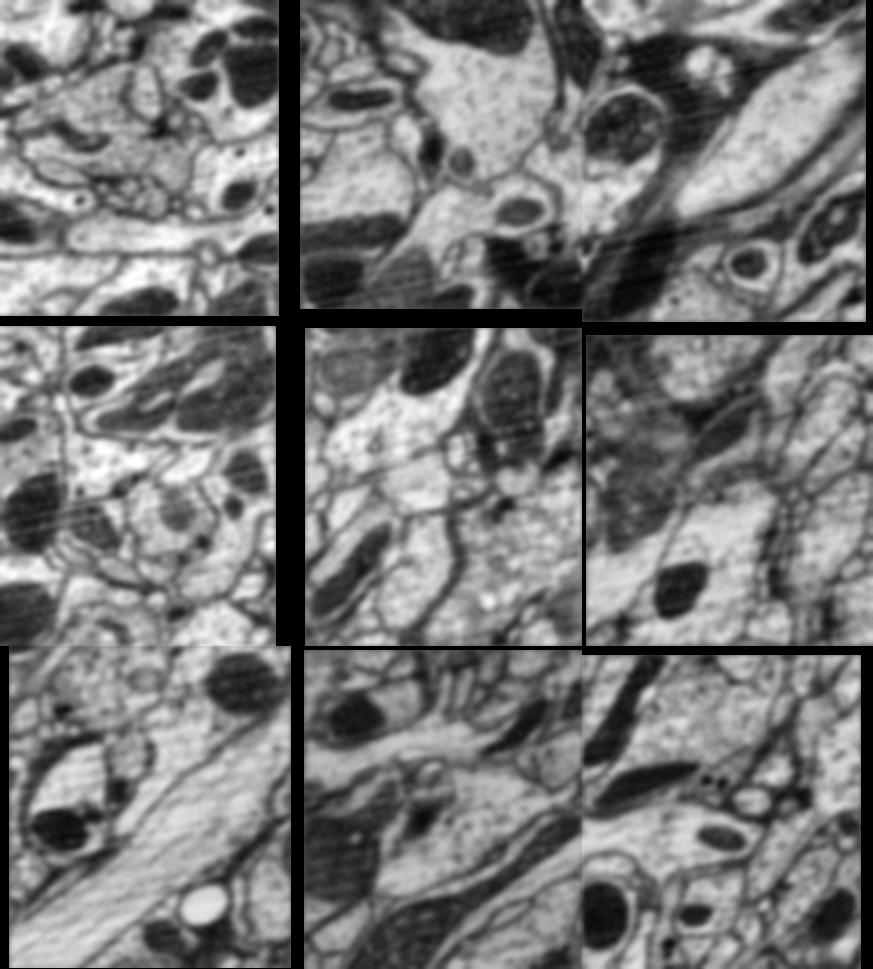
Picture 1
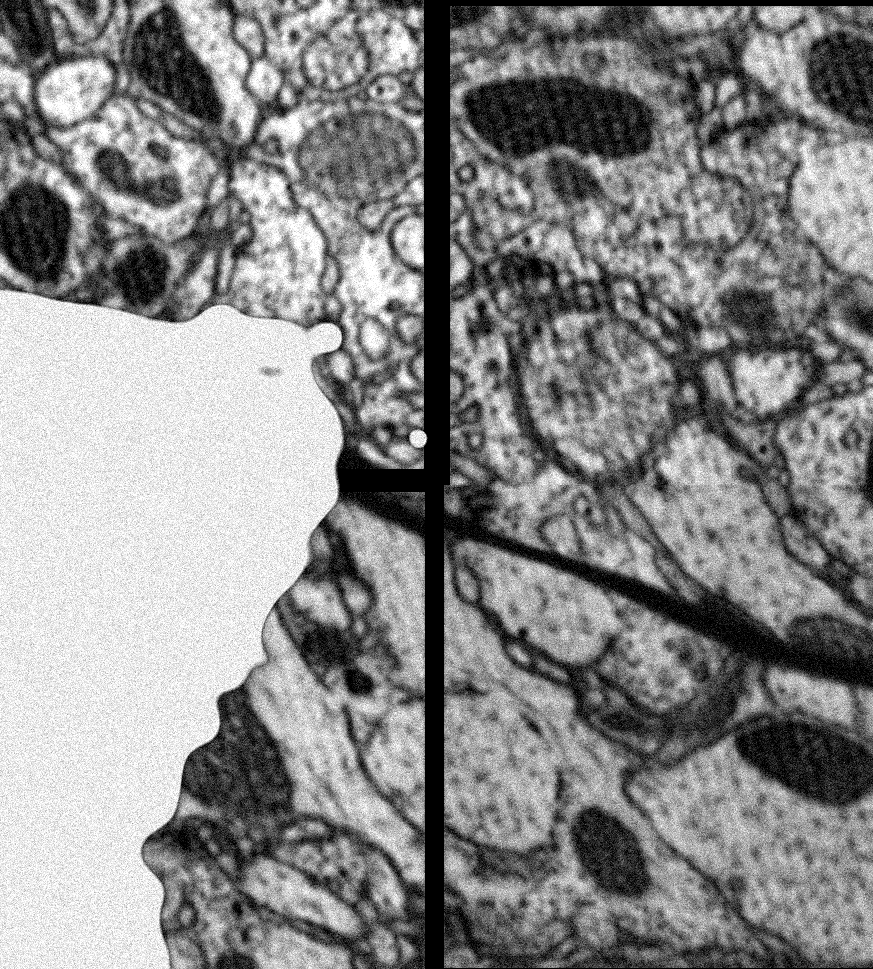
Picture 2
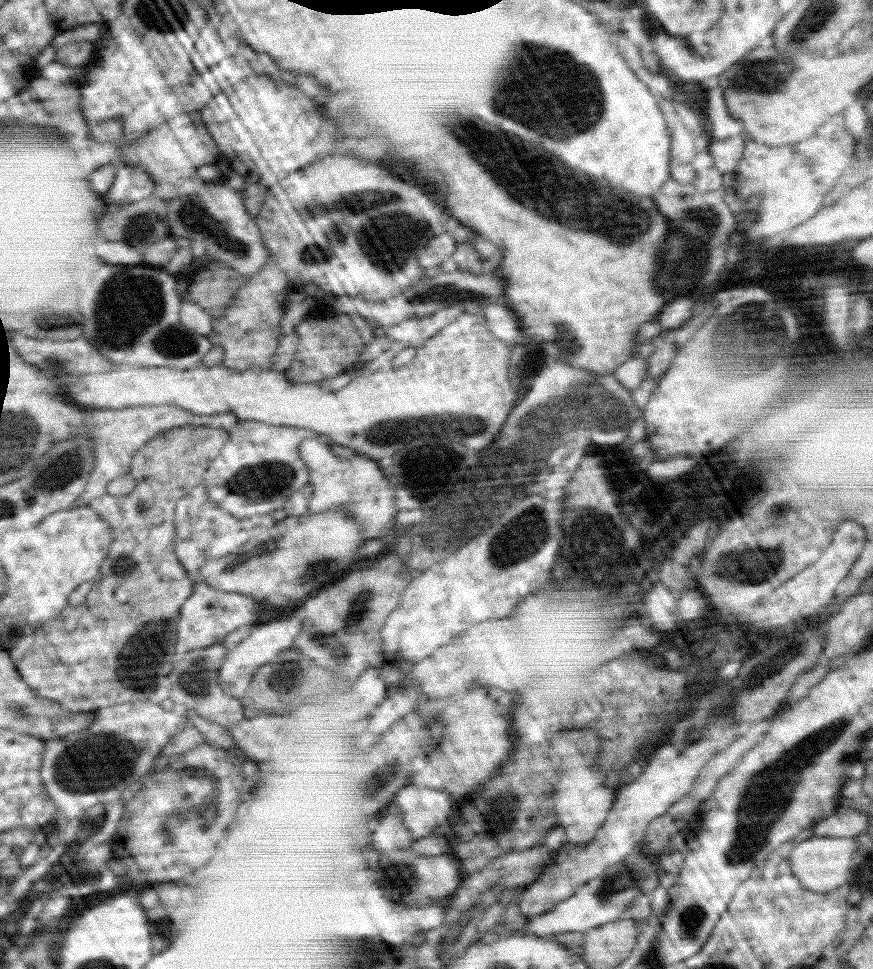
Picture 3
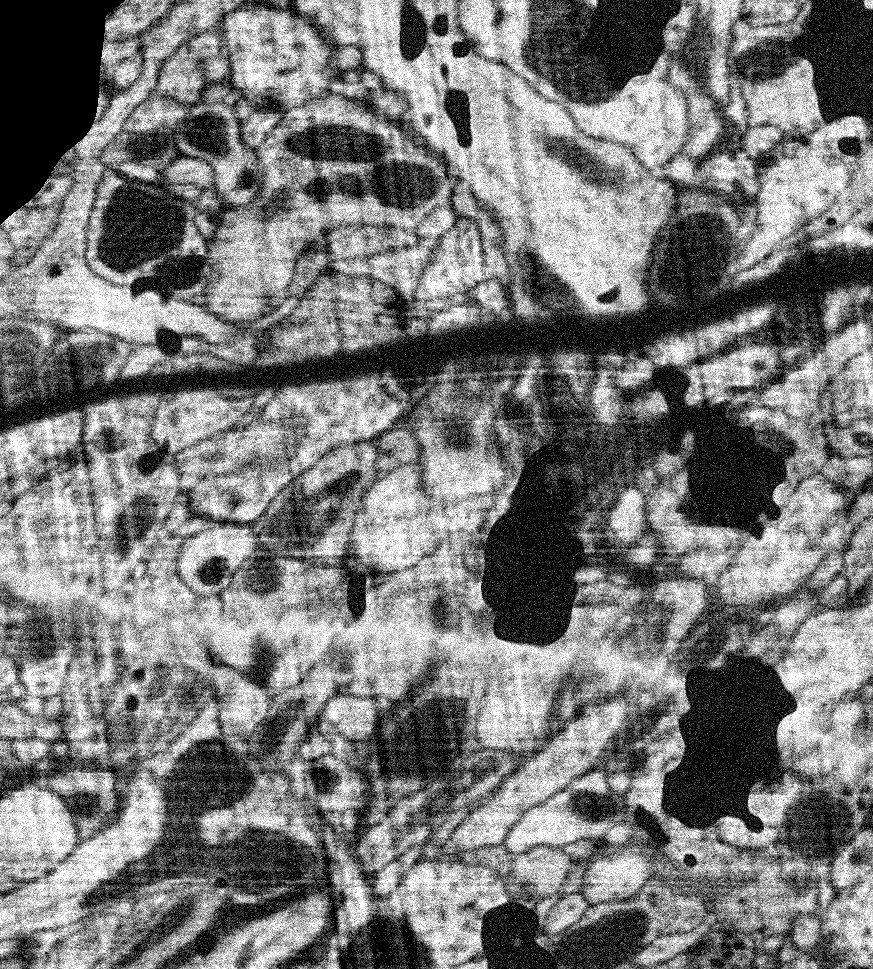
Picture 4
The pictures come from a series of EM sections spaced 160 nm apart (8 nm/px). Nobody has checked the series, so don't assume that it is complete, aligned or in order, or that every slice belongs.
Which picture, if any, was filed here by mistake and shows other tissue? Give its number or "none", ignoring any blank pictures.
2

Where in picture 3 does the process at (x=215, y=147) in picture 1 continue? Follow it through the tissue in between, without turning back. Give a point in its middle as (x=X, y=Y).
(x=413, y=332)

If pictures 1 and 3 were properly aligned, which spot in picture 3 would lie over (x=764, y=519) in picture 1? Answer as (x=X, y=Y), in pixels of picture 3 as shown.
(x=846, y=724)

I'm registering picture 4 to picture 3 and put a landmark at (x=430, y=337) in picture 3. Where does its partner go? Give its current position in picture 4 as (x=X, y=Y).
(x=444, y=311)

